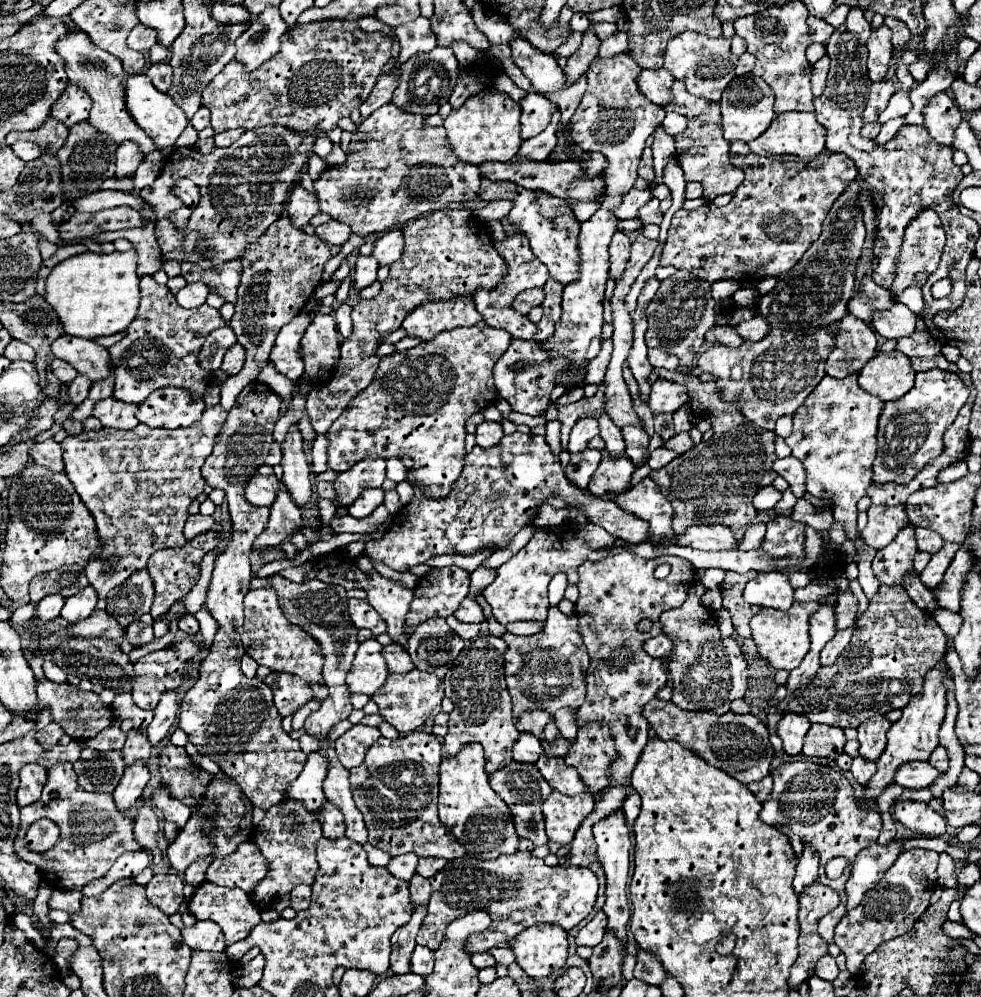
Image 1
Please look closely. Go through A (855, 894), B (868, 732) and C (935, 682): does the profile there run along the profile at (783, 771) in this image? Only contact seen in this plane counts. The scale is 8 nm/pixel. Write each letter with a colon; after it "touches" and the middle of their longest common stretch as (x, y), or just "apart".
A: touches (860, 851)
B: apart
C: touches (861, 804)

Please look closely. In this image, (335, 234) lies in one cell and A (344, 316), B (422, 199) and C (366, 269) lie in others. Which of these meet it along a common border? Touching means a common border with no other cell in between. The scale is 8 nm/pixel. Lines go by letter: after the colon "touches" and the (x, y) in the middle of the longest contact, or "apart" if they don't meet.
A: apart
B: touches (342, 223)
C: apart

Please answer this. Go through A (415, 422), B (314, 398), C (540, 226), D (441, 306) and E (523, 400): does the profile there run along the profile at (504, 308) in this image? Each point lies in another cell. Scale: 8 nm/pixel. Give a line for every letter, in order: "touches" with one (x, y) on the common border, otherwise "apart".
A: touches (498, 328)
B: touches (501, 277)
C: touches (534, 253)
D: touches (476, 308)
E: touches (527, 339)

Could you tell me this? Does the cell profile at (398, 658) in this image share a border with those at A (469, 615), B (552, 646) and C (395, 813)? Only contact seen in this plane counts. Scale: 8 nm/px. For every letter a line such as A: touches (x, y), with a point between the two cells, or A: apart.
A: apart
B: apart
C: apart

